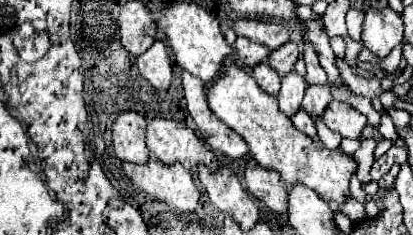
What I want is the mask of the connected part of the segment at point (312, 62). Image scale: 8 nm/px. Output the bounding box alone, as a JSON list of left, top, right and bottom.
[303,43,327,85]

